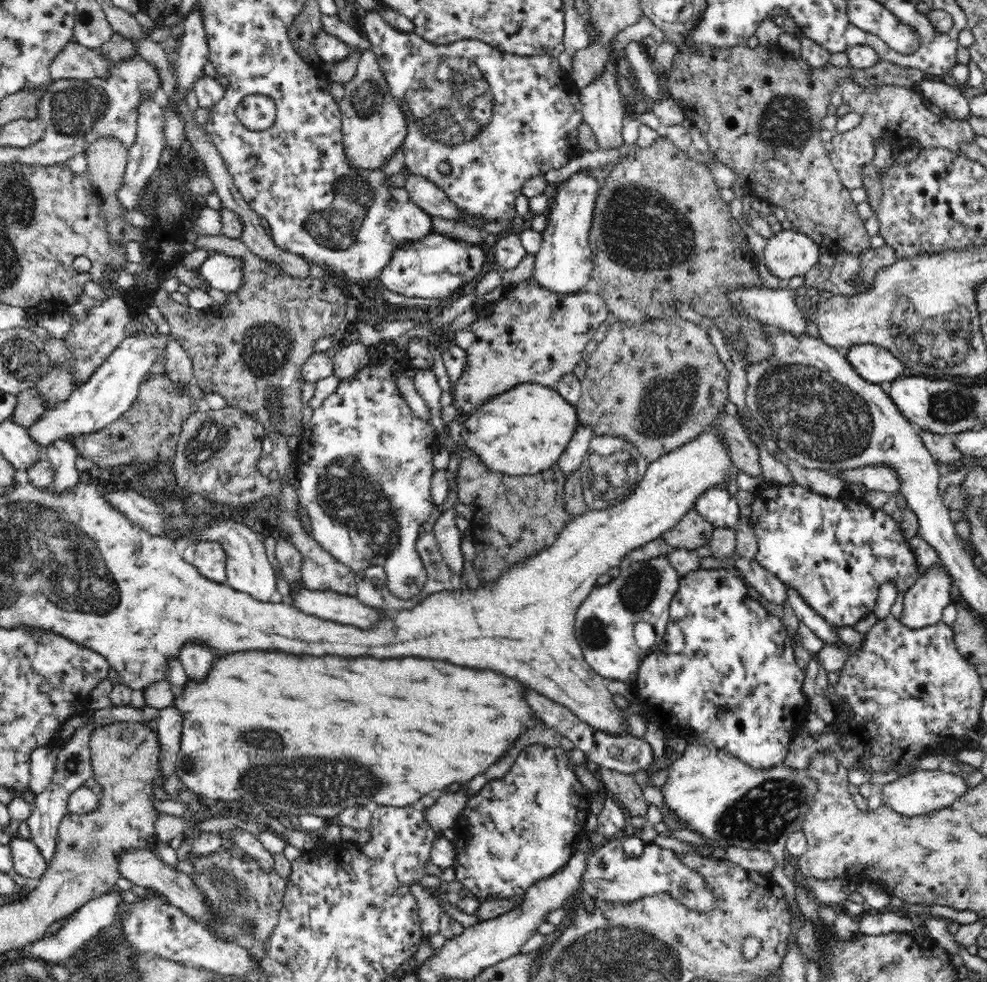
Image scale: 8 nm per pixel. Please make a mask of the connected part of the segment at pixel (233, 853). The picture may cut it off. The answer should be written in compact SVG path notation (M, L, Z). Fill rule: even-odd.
M232 848L232 850L226 850L226 852L219 850L214 852L214 854L208 854L208 856L190 856L190 853L188 856L190 864L192 864L195 870L194 876L191 876L194 885L202 891L205 900L207 900L213 908L217 908L221 914L225 914L225 921L218 923L210 930L211 933L216 938L239 944L248 949L254 961L263 961L267 953L269 938L275 926L278 924L278 920L280 920L280 910L283 897L285 896L287 881L281 878L275 870L264 872L258 865L258 862L240 848Z

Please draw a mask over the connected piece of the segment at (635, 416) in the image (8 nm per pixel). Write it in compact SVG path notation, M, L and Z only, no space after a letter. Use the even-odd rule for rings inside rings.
M679 315L674 322L647 319L651 321L641 325L617 321L606 332L596 351L589 355L577 408L580 422L588 425L594 434L622 437L634 443L641 456L650 463L694 440L726 410L729 371L721 362L708 332L693 321Z

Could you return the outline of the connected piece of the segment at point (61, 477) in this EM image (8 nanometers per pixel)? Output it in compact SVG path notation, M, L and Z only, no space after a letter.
M66 439L55 440L46 448L46 459L52 463L52 469L55 473L53 484L48 490L54 492L54 495L72 490L79 482L79 473L76 468L77 449L73 443Z

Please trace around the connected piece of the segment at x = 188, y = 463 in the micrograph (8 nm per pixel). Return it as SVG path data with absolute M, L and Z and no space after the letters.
M231 407L201 409L182 425L173 454L173 469L178 486L190 494L202 494L208 500L239 506L260 501L264 496L279 498L281 480L272 482L262 475L257 464L262 456L263 426L256 418Z

